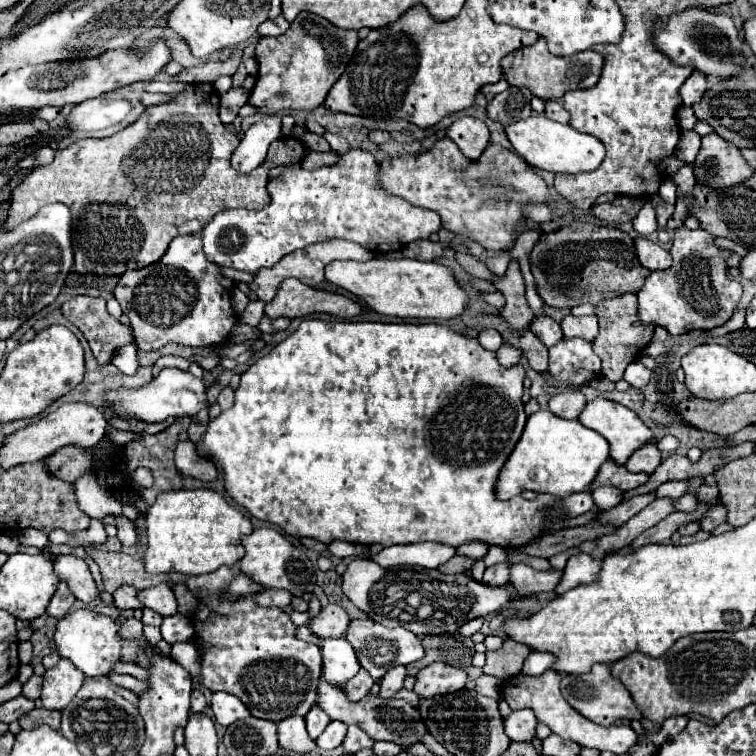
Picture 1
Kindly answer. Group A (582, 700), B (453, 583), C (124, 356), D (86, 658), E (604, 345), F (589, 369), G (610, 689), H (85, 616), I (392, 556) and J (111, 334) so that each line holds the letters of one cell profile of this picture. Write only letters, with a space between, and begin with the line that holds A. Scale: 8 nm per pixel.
A G
B
C
D H
E
F
I
J

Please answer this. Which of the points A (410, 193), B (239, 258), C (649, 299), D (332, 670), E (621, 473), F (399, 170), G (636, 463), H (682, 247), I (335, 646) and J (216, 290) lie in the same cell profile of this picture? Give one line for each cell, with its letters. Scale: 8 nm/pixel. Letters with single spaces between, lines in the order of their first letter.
A F
B
C H
D I
E
G
J

